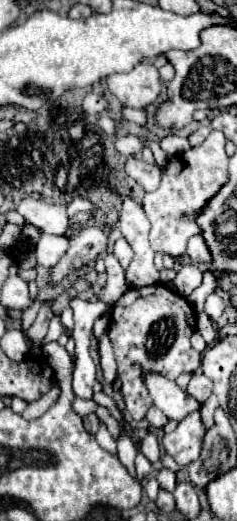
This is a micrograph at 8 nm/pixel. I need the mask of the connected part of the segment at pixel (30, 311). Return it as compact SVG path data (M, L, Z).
M36 300L32 306L30 306L28 309L26 309L23 312L23 316L22 316L22 330L26 331L35 321L36 316L37 316L37 312L40 309L41 305L42 305L42 301L38 301Z

